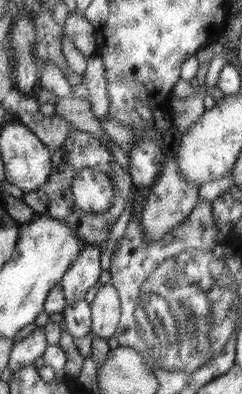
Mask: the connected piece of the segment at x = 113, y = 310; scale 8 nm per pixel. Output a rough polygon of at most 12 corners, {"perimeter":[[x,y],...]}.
{"perimeter":[[98,283],[91,303],[94,336],[109,339],[121,323],[121,297]]}

